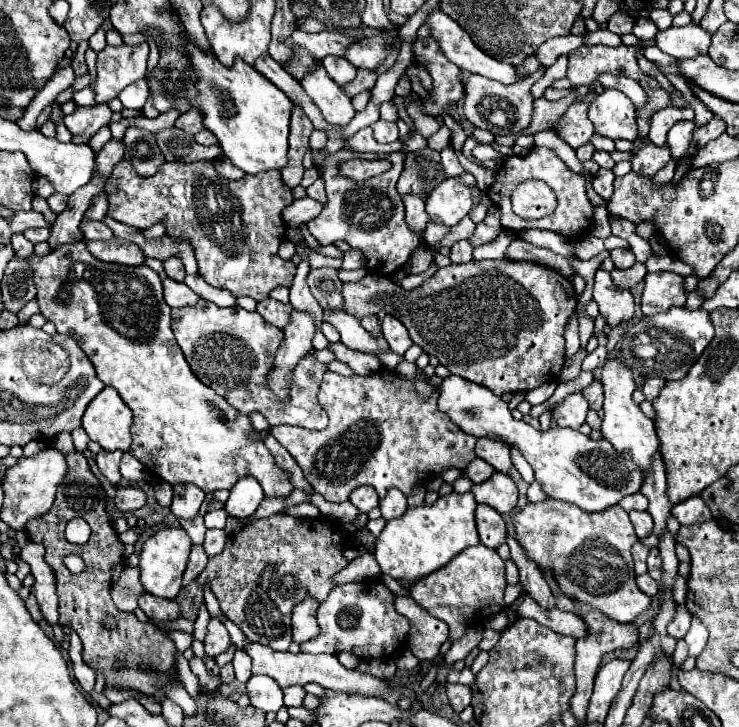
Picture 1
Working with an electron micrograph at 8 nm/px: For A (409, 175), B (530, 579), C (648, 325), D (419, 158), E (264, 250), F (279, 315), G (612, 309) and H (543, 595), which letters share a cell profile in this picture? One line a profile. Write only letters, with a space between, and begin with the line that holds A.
A D
B H
C
E
F
G

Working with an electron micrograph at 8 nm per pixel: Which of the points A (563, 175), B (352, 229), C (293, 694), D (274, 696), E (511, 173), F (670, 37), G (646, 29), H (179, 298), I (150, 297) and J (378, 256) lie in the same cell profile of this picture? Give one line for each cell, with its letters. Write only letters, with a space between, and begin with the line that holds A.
A E
B J
C
D
F
G
H
I

